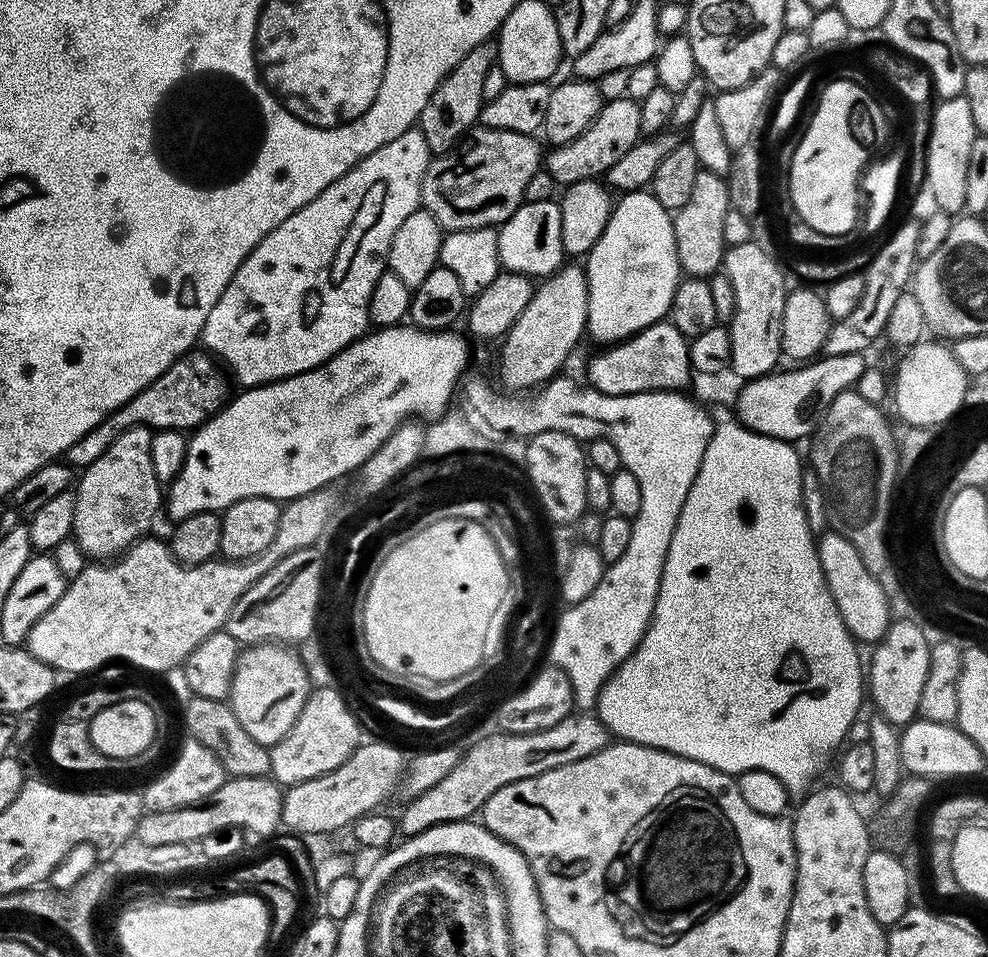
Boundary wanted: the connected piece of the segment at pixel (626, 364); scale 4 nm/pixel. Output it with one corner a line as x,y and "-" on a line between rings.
670,320
651,324
626,341
600,350
588,362
587,383
600,393
625,396
644,392
683,391
691,385
689,341

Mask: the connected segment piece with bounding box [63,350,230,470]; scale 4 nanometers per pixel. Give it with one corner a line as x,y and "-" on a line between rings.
193,350
184,356
179,356
169,368
161,374
146,390
134,394
130,402
126,402
114,414
110,414
94,430
82,434
74,446
70,446
63,454
63,459
71,464
73,469
89,468
114,441
126,430
137,426
159,430
161,428
179,428
195,430
210,416
216,415
227,405
230,399
228,392
229,377
222,371
221,365
207,351

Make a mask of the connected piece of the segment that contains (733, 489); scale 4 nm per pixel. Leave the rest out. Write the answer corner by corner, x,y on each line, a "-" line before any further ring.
741,423
736,426
715,426
702,458
702,466
698,466
694,486
690,486
690,494
686,494
686,503
682,505
682,514
678,514
678,526
674,526
670,550
666,550
666,566
662,570
662,582
652,620
636,651
608,677
600,689
598,715
609,733
621,741
645,744
647,748
661,748
663,752
697,760
719,772
739,774
750,770
766,770
774,774
782,786
786,786
789,794
800,798
817,783
816,775
831,762
832,751
848,740
850,726
861,715
860,695
866,692
866,676
862,664
860,668
857,641
840,616
816,553
818,544
806,522
804,509
804,472
800,468
800,456
792,448
795,447
787,440
760,436

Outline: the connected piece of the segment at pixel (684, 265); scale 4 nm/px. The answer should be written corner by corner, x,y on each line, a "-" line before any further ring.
701,170
698,178
694,178
694,191
686,201
686,206
682,206
672,216
676,253
681,273
685,277
711,278
721,271
726,251
722,226
731,207
727,179
713,172

